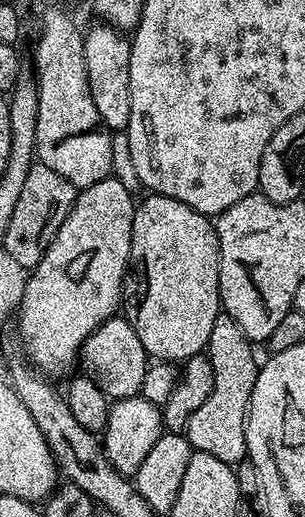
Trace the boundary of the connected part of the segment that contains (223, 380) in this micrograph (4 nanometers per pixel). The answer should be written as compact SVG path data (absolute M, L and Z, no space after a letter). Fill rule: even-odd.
M225 312L215 319L215 327L211 327L211 339L207 346L207 355L211 359L211 367L215 367L215 387L211 387L211 395L191 415L184 435L194 450L207 455L215 455L215 459L223 459L223 463L234 467L242 464L247 457L247 435L245 420L249 414L251 391L255 387L259 357L253 354L254 342Z

